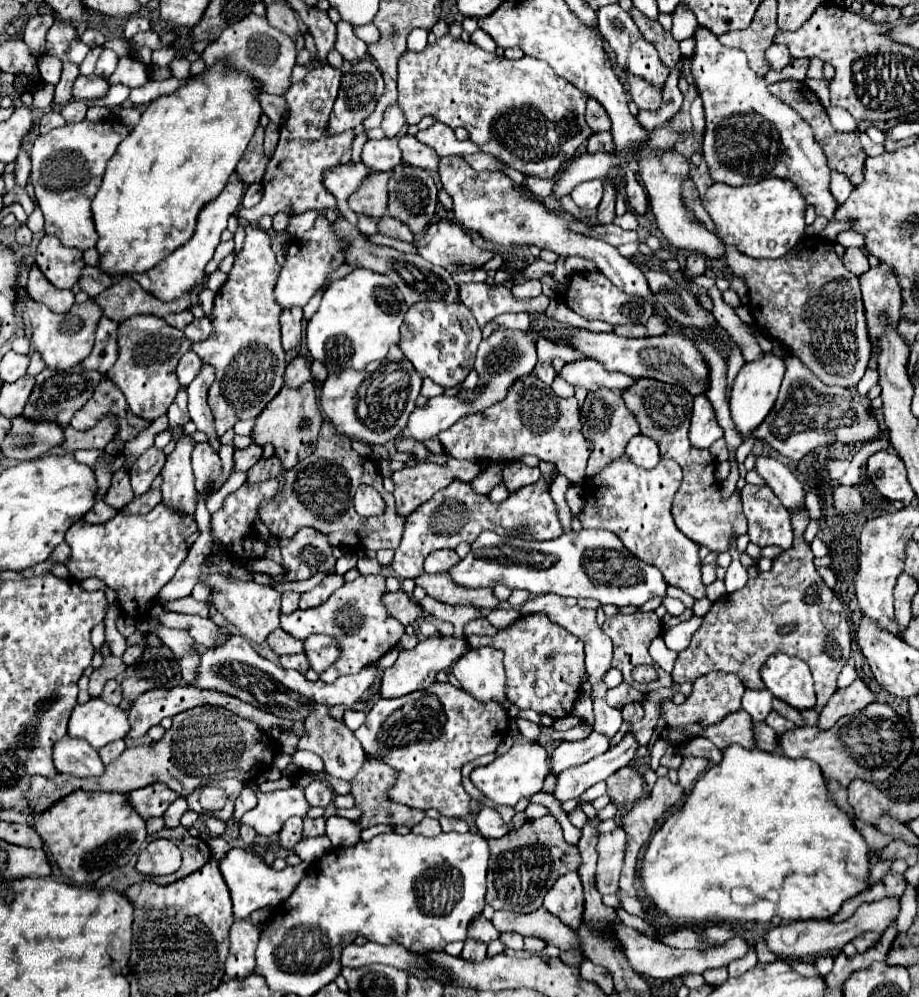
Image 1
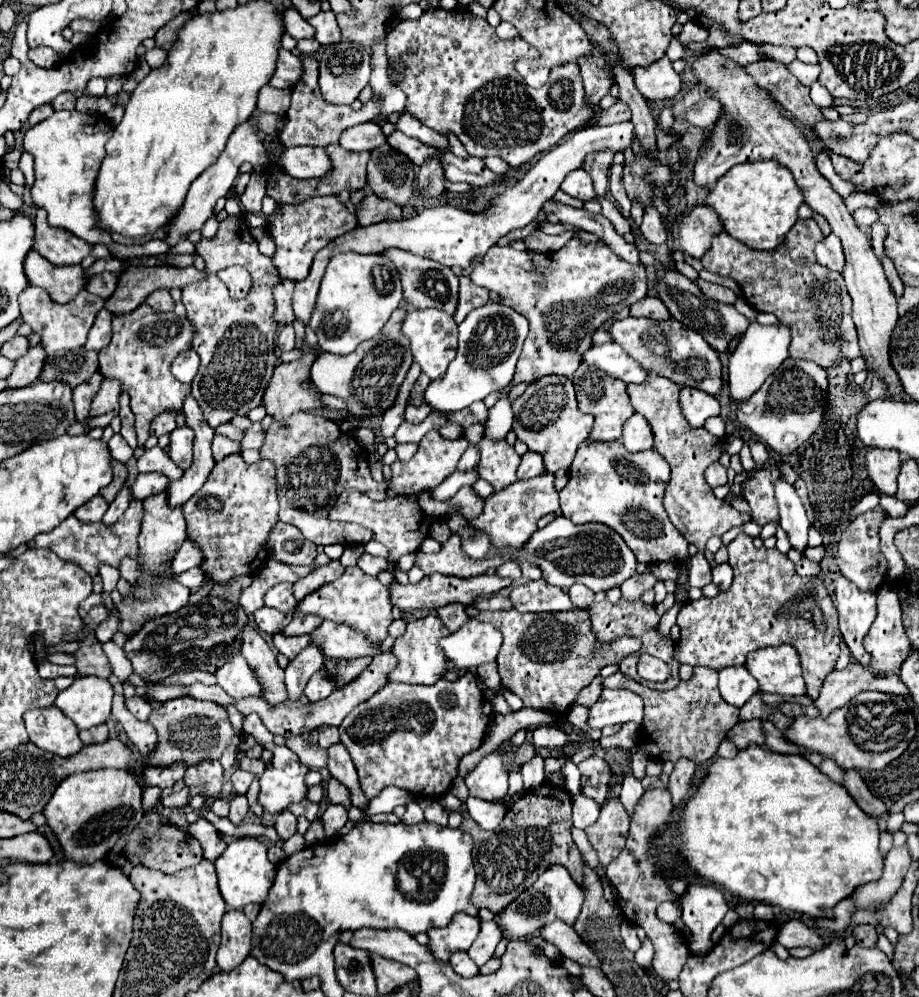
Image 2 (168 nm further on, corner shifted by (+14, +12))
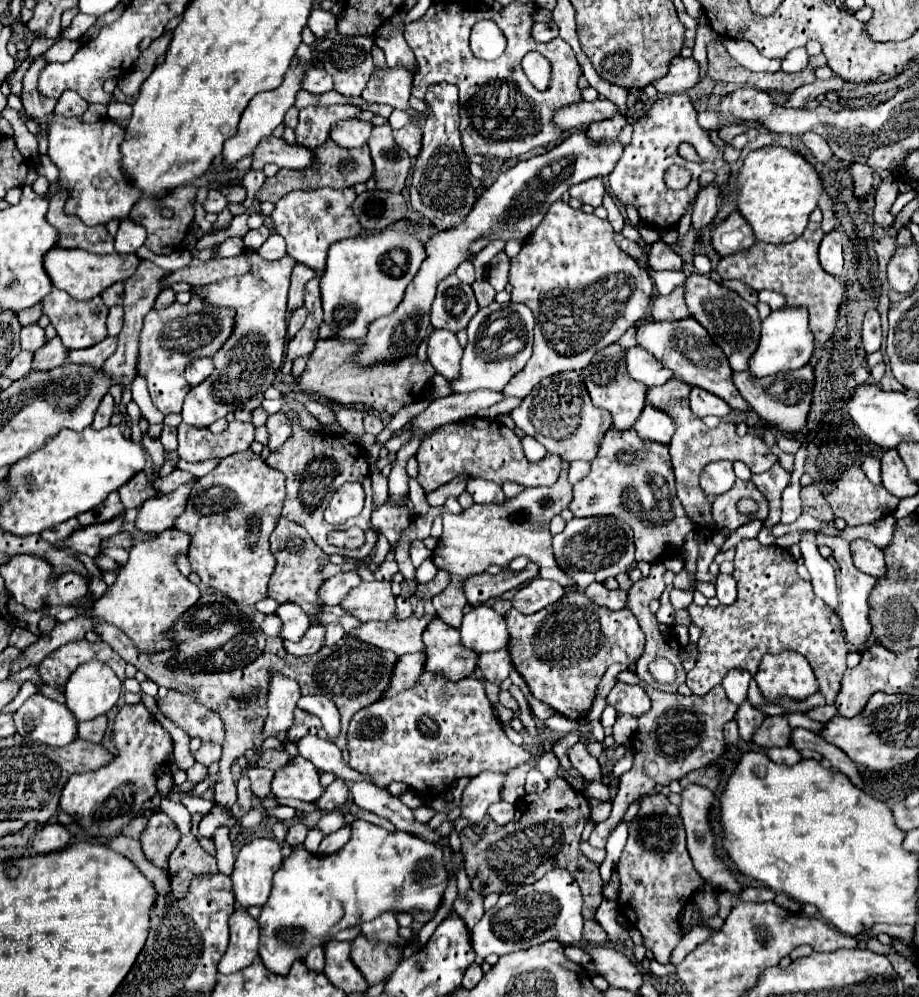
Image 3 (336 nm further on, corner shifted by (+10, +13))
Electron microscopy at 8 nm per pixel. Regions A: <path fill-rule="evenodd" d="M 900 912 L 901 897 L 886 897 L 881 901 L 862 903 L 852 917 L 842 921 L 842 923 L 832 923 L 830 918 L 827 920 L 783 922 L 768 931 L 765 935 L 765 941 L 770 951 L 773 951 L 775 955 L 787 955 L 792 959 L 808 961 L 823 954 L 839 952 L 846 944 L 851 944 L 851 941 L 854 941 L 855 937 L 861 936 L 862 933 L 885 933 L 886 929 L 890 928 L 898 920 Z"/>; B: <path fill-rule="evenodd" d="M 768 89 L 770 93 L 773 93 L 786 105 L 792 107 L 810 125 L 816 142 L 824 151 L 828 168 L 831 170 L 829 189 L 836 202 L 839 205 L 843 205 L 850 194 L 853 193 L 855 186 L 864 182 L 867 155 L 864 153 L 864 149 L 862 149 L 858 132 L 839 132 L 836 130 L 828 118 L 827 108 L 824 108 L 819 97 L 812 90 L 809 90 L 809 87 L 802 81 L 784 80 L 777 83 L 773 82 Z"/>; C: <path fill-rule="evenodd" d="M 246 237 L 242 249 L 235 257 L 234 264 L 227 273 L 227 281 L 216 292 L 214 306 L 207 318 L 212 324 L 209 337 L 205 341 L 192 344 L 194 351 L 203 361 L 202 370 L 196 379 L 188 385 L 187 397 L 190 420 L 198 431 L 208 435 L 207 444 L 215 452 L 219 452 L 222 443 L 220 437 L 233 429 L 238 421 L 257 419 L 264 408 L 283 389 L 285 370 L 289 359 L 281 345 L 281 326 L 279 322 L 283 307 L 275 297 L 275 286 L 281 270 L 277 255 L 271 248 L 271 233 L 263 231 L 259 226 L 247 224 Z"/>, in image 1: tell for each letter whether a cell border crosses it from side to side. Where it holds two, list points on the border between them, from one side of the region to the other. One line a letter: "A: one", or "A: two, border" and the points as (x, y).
A: one
B: two, border (831, 172), (833, 170), (842, 172), (854, 186)
C: two, border (203, 363), (214, 370), (206, 402), (213, 416), (215, 432), (219, 437)

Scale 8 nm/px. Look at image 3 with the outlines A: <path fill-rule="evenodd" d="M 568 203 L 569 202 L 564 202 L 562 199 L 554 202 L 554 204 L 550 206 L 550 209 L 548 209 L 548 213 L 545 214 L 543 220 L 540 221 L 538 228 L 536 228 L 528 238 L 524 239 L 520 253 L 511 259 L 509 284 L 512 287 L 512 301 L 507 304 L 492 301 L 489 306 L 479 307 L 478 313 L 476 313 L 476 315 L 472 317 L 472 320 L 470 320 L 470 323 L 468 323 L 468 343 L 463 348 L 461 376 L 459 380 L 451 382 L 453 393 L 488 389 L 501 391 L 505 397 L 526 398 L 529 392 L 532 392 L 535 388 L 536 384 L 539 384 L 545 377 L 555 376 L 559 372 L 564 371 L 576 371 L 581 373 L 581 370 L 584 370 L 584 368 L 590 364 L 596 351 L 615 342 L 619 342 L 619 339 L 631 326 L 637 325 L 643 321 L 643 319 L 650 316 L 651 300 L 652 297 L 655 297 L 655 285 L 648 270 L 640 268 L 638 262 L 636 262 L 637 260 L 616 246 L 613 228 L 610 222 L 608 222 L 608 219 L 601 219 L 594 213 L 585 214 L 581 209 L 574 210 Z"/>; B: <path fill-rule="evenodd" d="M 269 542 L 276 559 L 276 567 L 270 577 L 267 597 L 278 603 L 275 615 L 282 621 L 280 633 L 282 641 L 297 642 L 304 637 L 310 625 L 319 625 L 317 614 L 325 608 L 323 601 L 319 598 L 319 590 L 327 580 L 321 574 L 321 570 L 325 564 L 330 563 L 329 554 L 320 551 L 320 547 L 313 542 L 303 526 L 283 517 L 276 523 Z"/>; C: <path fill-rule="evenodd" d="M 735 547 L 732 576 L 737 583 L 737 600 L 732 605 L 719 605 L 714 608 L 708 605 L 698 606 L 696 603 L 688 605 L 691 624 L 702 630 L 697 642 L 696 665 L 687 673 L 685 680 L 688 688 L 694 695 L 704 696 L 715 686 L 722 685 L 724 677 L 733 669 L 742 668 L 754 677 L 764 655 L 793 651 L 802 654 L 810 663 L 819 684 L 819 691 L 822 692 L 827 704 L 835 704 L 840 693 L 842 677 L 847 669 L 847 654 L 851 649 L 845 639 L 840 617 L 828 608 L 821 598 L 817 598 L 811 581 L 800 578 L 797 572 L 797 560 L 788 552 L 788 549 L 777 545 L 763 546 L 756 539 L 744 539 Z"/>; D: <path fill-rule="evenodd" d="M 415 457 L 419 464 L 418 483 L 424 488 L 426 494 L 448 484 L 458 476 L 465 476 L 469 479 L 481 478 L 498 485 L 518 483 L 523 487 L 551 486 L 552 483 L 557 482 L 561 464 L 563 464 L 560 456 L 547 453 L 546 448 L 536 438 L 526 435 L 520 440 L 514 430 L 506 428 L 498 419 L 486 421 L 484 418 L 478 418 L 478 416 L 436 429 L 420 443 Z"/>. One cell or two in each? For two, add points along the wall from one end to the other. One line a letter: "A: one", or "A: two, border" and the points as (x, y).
A: two, border (511, 301), (523, 303), (534, 317), (532, 352), (525, 365), (501, 391)
B: two, border (278, 605), (288, 601), (295, 603), (309, 618), (311, 624)
C: one
D: two, border (521, 440), (521, 448), (529, 461), (538, 461), (546, 452)

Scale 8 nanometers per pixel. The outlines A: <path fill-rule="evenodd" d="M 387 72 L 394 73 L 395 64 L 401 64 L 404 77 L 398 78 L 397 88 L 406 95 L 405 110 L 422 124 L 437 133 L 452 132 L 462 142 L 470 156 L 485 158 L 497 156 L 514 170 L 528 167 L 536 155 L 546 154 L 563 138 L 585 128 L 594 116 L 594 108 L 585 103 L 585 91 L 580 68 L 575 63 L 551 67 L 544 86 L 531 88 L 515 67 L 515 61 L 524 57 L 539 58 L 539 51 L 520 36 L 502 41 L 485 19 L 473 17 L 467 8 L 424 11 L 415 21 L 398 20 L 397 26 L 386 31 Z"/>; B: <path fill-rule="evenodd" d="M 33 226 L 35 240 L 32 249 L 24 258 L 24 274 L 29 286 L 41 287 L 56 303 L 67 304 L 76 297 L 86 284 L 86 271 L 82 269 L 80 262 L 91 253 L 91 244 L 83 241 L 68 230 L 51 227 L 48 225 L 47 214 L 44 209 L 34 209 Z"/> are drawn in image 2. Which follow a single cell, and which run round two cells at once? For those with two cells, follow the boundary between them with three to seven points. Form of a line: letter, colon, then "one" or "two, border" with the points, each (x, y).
A: one
B: two, border (32, 249), (37, 250), (46, 259), (59, 266), (79, 264)

